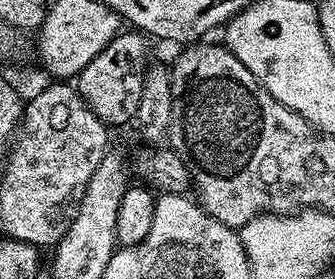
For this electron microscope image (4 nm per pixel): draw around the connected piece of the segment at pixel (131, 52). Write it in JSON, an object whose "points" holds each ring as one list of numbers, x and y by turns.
{"points":[[140,32,125,33,117,33,111,40,111,44,107,44,107,48,103,48,103,52,99,52,99,56,95,56,95,60,91,60,91,64,87,64,87,68,83,68,75,79,76,88,82,100,87,103,89,110,95,112,95,116,99,116,99,120,103,120,109,128,132,123,137,117,139,96,143,96,147,38]]}

